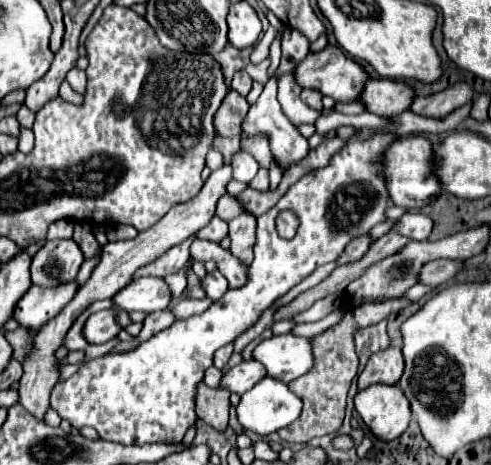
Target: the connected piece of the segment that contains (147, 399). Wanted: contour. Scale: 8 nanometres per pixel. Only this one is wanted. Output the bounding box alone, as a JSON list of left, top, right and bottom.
[50,132,398,442]

